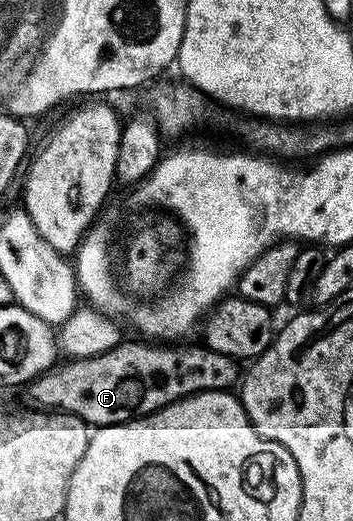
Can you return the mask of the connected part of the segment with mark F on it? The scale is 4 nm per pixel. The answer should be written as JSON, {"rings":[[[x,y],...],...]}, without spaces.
{"rings":[[[145,340],[136,341],[122,341],[120,345],[93,358],[66,361],[65,367],[57,364],[37,378],[31,379],[23,390],[26,400],[33,405],[30,407],[40,408],[45,412],[73,414],[93,428],[118,426],[120,422],[132,422],[145,417],[146,414],[153,414],[164,406],[179,402],[191,394],[201,394],[204,390],[228,391],[232,387],[229,385],[233,381],[234,383],[238,381],[238,363],[204,345],[198,344],[198,346],[189,346],[186,350],[180,350],[182,347],[177,344],[150,344]]]}

